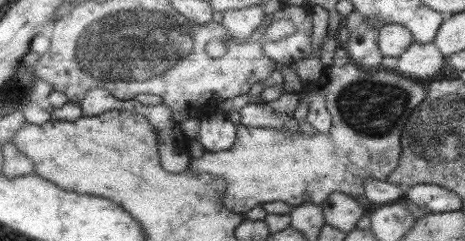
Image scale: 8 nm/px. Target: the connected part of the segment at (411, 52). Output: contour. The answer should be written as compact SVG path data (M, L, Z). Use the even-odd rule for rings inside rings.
M414 41L397 59L394 71L414 78L432 78L448 66L434 41L426 44Z

